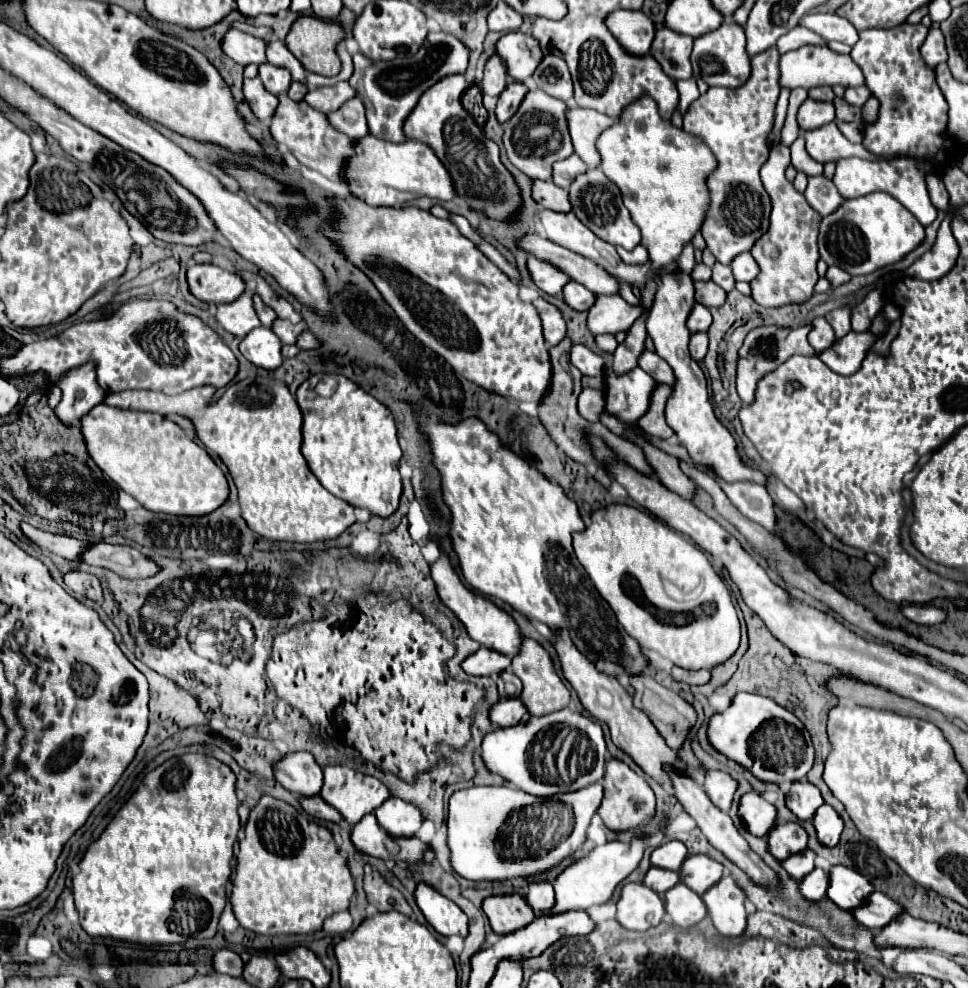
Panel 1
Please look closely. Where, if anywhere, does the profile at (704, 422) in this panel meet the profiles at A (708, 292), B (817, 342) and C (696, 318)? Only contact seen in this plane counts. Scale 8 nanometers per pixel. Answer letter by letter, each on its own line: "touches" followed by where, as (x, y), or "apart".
A: touches (693, 292)
B: apart
C: touches (687, 319)

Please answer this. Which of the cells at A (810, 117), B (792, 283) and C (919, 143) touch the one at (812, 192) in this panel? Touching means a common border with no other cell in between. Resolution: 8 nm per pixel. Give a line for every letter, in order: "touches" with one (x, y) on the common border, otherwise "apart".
A: apart
B: touches (810, 206)
C: touches (837, 189)

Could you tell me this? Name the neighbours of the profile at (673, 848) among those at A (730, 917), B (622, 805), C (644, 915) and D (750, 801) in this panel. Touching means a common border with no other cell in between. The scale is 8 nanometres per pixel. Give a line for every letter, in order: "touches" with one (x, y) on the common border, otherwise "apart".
A: apart
B: apart
C: apart
D: apart

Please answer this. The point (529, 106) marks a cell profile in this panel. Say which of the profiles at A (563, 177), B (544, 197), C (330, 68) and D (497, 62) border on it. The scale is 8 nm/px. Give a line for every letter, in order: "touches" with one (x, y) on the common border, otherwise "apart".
A: touches (557, 161)
B: touches (542, 180)
C: apart
D: apart

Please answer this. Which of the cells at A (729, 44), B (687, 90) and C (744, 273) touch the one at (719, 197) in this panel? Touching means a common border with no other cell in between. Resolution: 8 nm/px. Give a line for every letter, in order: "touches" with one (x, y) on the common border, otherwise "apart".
A: touches (741, 85)
B: touches (690, 104)
C: touches (738, 254)

